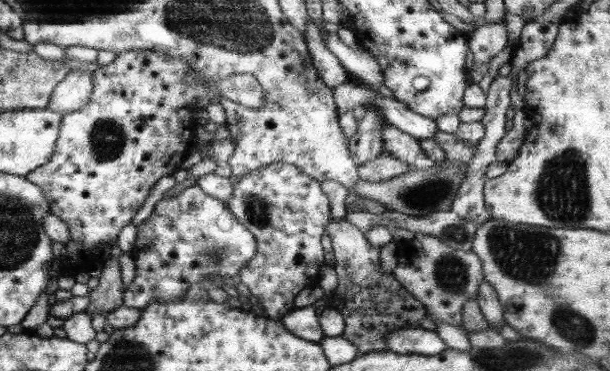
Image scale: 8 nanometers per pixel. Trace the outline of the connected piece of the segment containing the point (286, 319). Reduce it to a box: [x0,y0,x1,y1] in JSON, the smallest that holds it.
[280,306,326,343]

